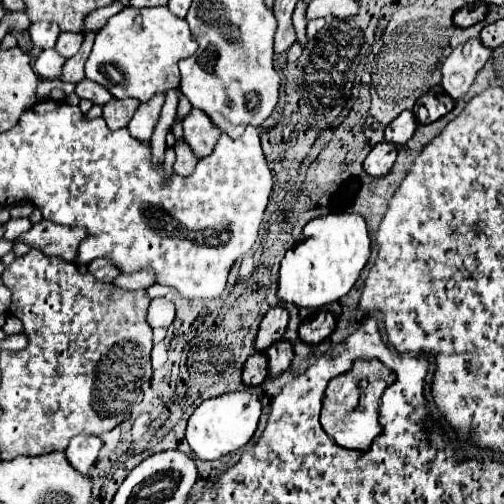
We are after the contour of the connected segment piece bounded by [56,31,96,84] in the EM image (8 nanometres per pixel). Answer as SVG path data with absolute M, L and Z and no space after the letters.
M93 31L84 34L84 41L82 42L80 52L78 52L76 56L72 56L70 60L64 62L62 74L56 78L58 82L62 82L62 84L68 84L68 82L78 84L78 82L82 82L82 80L86 78L86 76L84 76L84 62L86 62L86 58L88 58L90 50L92 50L95 35L96 33Z

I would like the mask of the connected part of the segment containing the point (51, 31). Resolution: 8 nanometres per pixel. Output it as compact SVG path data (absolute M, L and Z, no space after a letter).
M34 22L30 26L30 38L32 38L32 44L36 48L54 48L56 40L58 40L58 34L60 34L60 28L52 22Z

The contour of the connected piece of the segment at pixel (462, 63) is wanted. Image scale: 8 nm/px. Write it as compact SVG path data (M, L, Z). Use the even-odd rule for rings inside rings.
M472 38L466 46L454 48L442 64L442 88L448 92L448 96L454 100L462 98L470 90L474 76L490 54L492 50L484 48L478 38Z

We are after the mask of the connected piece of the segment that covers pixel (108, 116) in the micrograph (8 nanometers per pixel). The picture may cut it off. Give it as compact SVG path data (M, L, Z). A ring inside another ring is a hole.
M112 98L108 104L104 104L104 114L102 114L102 118L110 124L112 130L124 128L124 126L128 126L130 118L134 116L138 104L140 104L140 102L138 102L136 98L124 98L124 100Z

